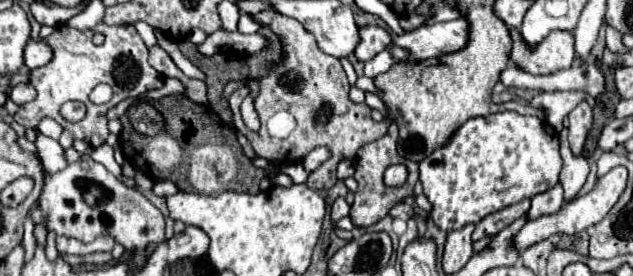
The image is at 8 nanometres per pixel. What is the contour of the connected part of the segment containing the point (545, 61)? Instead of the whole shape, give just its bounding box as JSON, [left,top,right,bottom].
[509,30,575,74]

